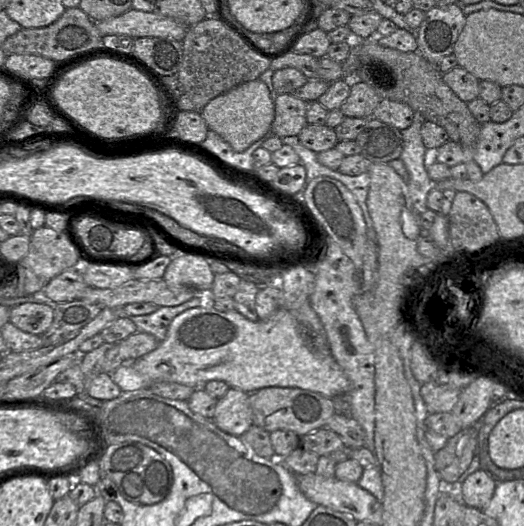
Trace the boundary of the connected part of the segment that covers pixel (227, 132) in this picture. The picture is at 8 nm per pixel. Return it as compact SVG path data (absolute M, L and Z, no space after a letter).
M260 79L242 83L212 99L201 111L209 130L220 135L236 152L244 152L252 144L271 133L275 116L274 97Z

